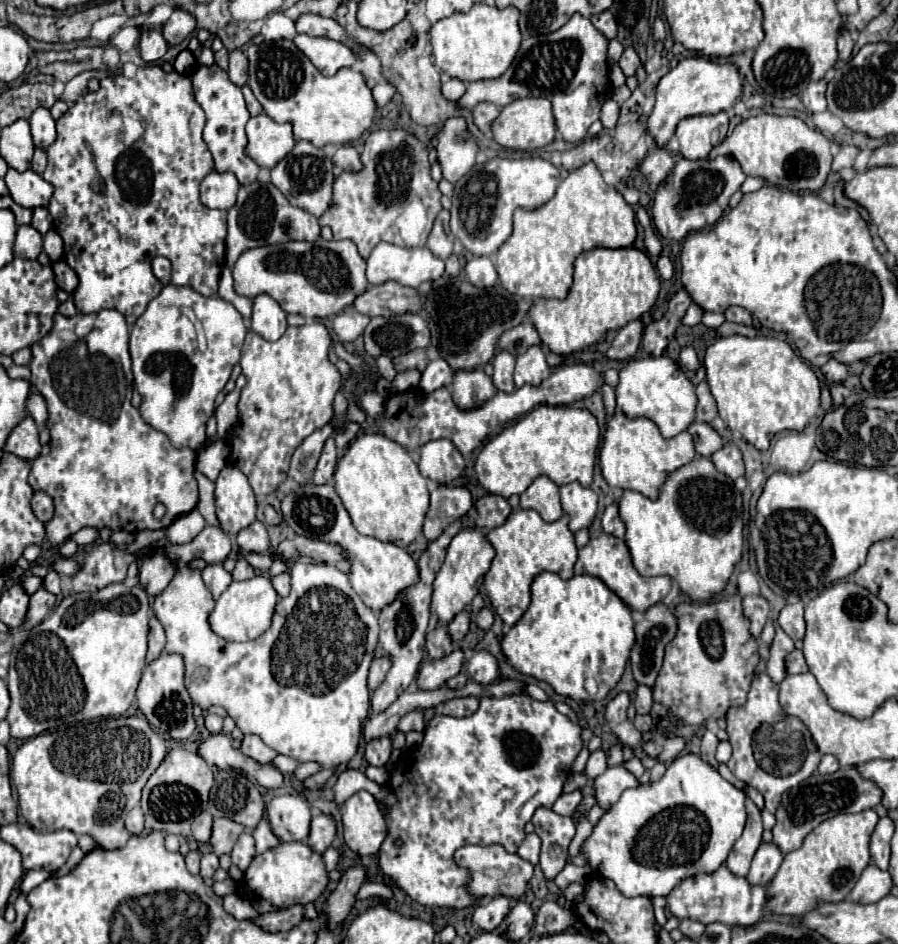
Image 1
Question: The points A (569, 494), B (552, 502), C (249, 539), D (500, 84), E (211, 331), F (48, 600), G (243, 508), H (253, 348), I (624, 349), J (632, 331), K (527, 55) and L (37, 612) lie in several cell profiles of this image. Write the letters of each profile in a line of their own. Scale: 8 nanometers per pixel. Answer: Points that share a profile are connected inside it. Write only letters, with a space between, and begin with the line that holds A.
A
B
C
D K
E
F L
G
H
I J

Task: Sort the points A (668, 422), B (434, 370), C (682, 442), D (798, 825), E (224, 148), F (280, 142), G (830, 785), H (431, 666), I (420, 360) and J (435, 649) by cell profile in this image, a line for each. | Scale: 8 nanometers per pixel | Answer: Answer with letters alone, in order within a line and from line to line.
A
B
C
D G
E
F
H
I
J

